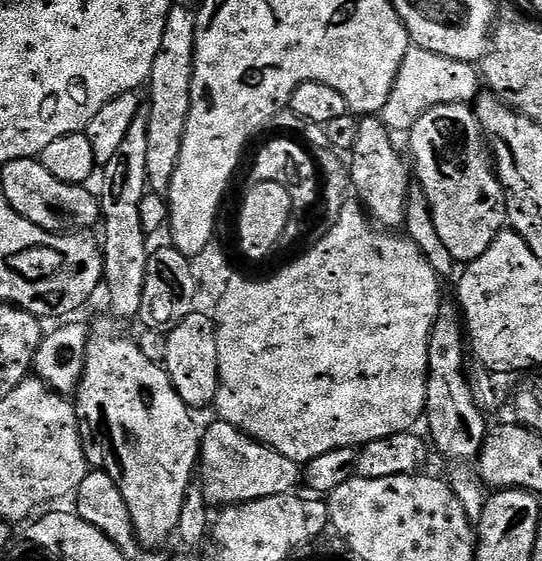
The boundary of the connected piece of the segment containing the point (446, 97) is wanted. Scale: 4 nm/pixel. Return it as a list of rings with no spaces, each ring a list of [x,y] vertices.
[[[413,46],[403,58],[403,66],[399,66],[391,98],[387,98],[387,106],[383,106],[379,119],[390,132],[407,134],[413,129],[415,122],[419,122],[419,118],[427,114],[427,110],[444,104],[472,105],[482,88],[483,81],[473,64]]]

